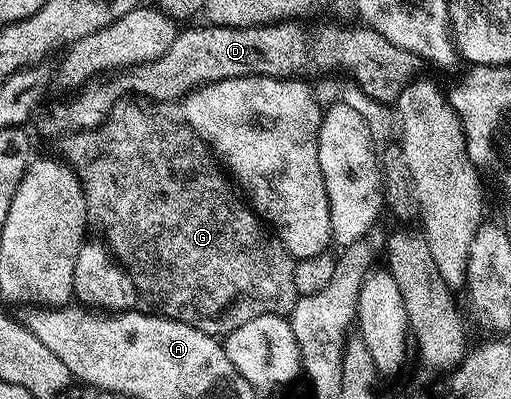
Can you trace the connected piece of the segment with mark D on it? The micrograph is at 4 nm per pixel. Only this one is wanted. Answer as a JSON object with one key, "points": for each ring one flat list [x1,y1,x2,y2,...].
{"points":[[293,19,258,27,204,23,202,27,183,28,162,57,116,71,109,76,110,85,102,83,98,77,89,79,72,99,56,102,44,127,48,132,60,132,60,135,98,128,116,106,115,100,110,99,112,93,118,101,134,93,160,103,179,102,197,87,244,76,293,79,305,76,304,73,326,75,349,70,351,82,372,100,387,105,395,102,402,83,415,76,416,57,410,51,393,45,392,41,370,27,333,22,304,25,304,22]]}

